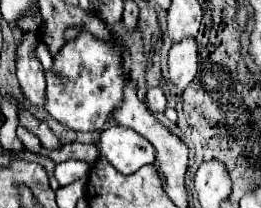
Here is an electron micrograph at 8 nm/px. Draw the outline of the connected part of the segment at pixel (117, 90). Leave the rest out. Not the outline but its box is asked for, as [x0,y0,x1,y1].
[46,33,124,131]

